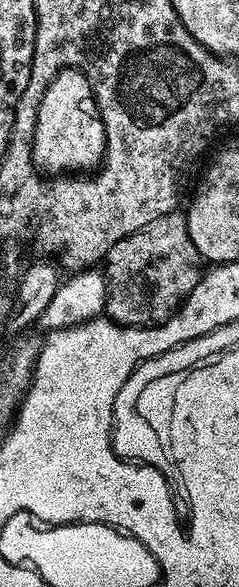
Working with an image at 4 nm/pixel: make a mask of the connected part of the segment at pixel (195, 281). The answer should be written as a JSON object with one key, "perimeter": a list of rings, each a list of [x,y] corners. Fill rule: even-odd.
{"perimeter":[[[174,211],[119,239],[103,262],[106,281],[104,312],[118,325],[159,325],[172,317],[201,282],[203,258],[191,243],[186,214]],[[202,265],[202,267],[201,267]]]}

